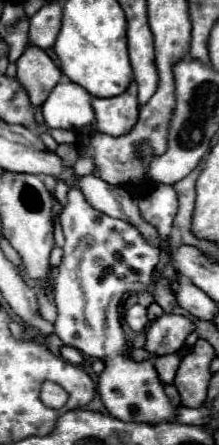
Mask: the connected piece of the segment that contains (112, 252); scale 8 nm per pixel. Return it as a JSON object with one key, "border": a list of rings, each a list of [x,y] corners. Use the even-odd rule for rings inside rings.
{"border":[[[78,187],[68,191],[68,205],[60,213],[60,225],[66,243],[54,279],[54,303],[58,307],[54,321],[56,335],[64,345],[106,361],[108,383],[98,383],[98,393],[112,417],[136,423],[174,421],[174,407],[164,395],[152,361],[134,363],[124,355],[130,347],[126,345],[118,313],[118,303],[124,293],[134,295],[152,289],[152,275],[162,247],[152,245],[134,225],[98,213]]]}

